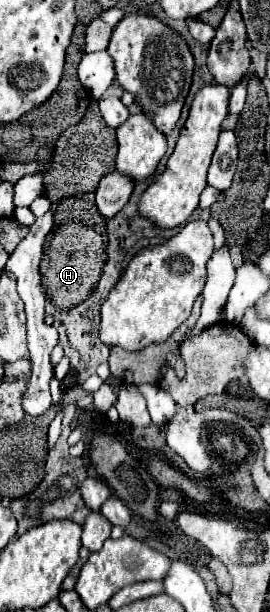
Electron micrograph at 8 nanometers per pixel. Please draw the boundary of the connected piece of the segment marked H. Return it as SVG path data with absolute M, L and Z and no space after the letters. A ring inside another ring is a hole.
M95 194L63 198L55 204L55 224L45 238L41 258L41 282L49 300L87 300L103 274L107 260L107 220L97 214Z

